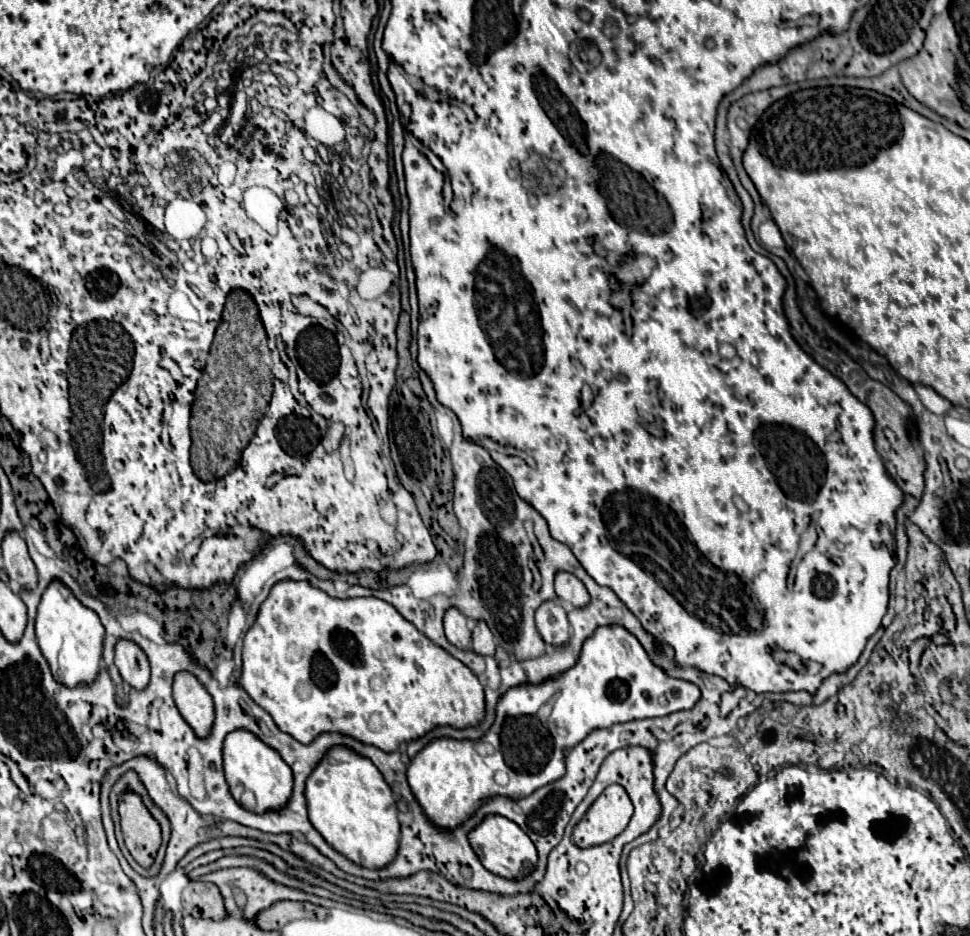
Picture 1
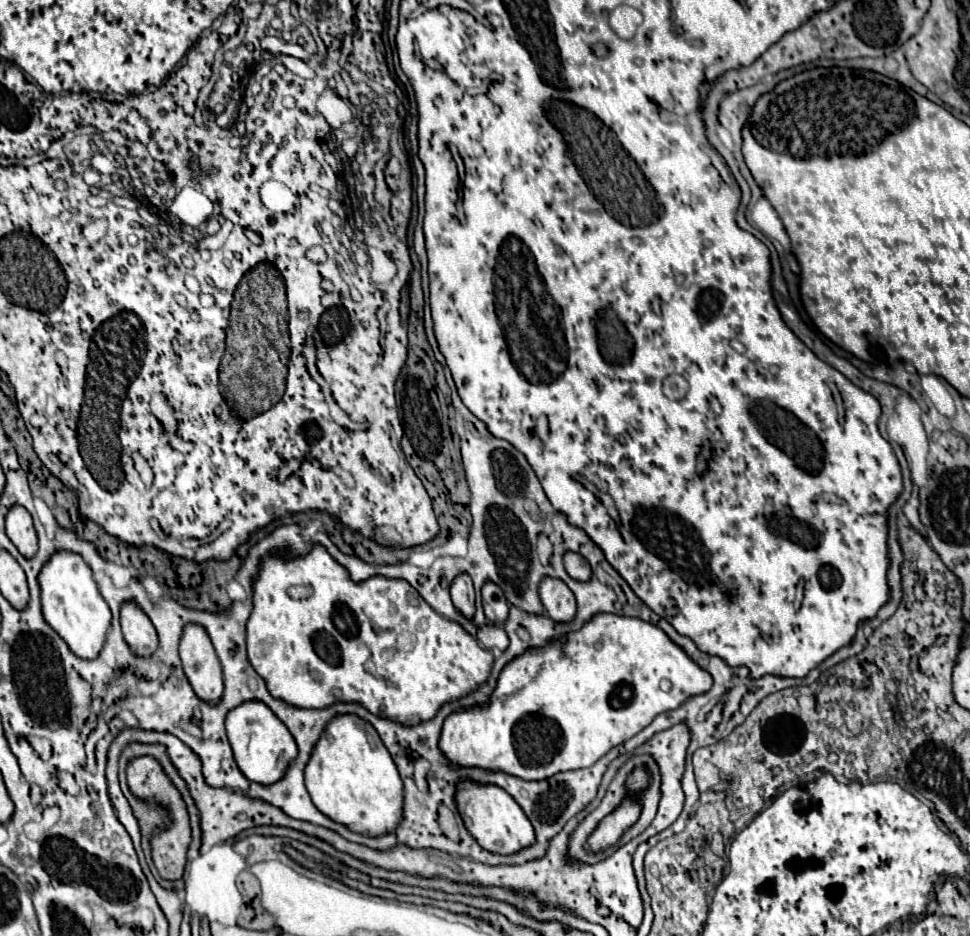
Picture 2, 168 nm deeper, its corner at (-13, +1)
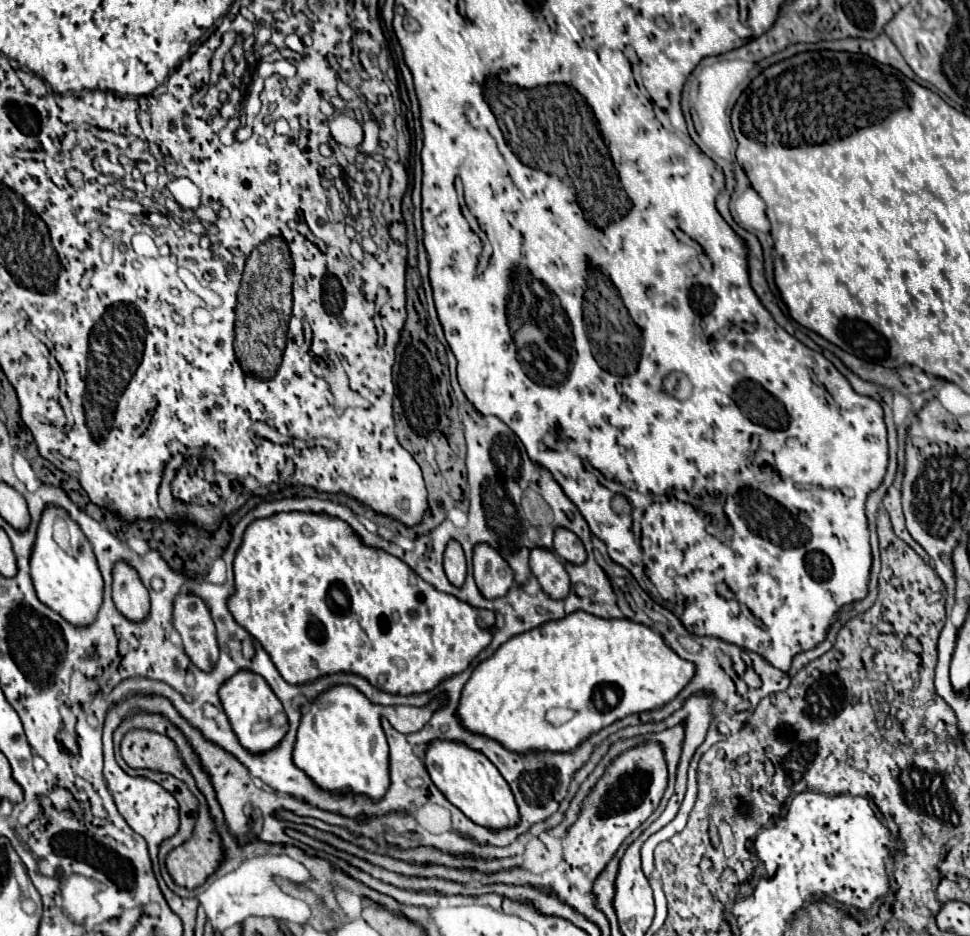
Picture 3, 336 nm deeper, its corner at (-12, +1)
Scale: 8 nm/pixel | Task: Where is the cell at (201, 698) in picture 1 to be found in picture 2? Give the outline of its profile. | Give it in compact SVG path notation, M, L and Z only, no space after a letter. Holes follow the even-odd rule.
M187 623L183 627L179 655L183 661L183 671L189 677L197 697L213 703L219 701L223 693L221 663L203 625Z

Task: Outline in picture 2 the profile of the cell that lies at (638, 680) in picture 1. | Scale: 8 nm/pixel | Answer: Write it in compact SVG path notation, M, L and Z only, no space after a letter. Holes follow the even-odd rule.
M599 613L595 617L591 617L579 631L567 633L565 637L559 637L555 641L549 641L545 647L531 647L527 649L523 655L517 655L515 659L511 659L499 673L497 679L497 687L489 699L487 705L475 705L475 707L467 707L461 711L453 711L445 723L443 723L443 733L439 739L439 747L445 753L447 759L451 759L455 765L461 767L485 767L491 771L505 771L509 775L527 779L527 781L541 781L547 779L555 773L561 771L573 771L573 769L583 769L583 767L591 767L597 759L601 759L609 749L613 749L615 745L623 743L625 739L633 737L635 733L639 733L643 727L647 727L659 713L671 711L675 707L679 707L681 703L685 703L691 695L709 691L713 685L711 675L701 669L697 663L693 663L687 653L675 645L659 627L641 621L637 617L621 617L621 615L609 615L609 613Z

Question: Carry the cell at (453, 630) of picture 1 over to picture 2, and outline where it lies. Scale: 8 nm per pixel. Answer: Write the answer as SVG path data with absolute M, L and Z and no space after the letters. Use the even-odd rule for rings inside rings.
M459 573L453 579L453 583L451 583L451 599L453 599L455 607L459 611L463 611L463 615L471 617L475 613L475 591L473 591L471 577L467 573Z

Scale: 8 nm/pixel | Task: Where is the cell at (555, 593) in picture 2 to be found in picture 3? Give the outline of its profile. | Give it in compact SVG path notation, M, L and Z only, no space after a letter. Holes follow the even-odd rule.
M548 549L530 551L530 569L538 579L542 591L550 599L566 599L570 593L570 577L562 561Z

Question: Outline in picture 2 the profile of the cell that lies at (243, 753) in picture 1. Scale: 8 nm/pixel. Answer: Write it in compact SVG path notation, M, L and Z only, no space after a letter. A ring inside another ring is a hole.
M251 699L247 703L241 703L239 707L233 707L227 717L225 717L225 727L227 727L227 737L235 753L235 761L243 775L251 781L269 785L279 781L289 763L297 755L297 745L289 729L283 725L283 721L259 699Z

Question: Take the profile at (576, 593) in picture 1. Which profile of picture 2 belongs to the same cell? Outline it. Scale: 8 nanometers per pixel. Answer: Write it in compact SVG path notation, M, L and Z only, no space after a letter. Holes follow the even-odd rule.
M567 551L563 555L563 563L567 573L575 579L575 581L589 581L591 579L591 567L587 563L587 559L583 559L583 555Z

